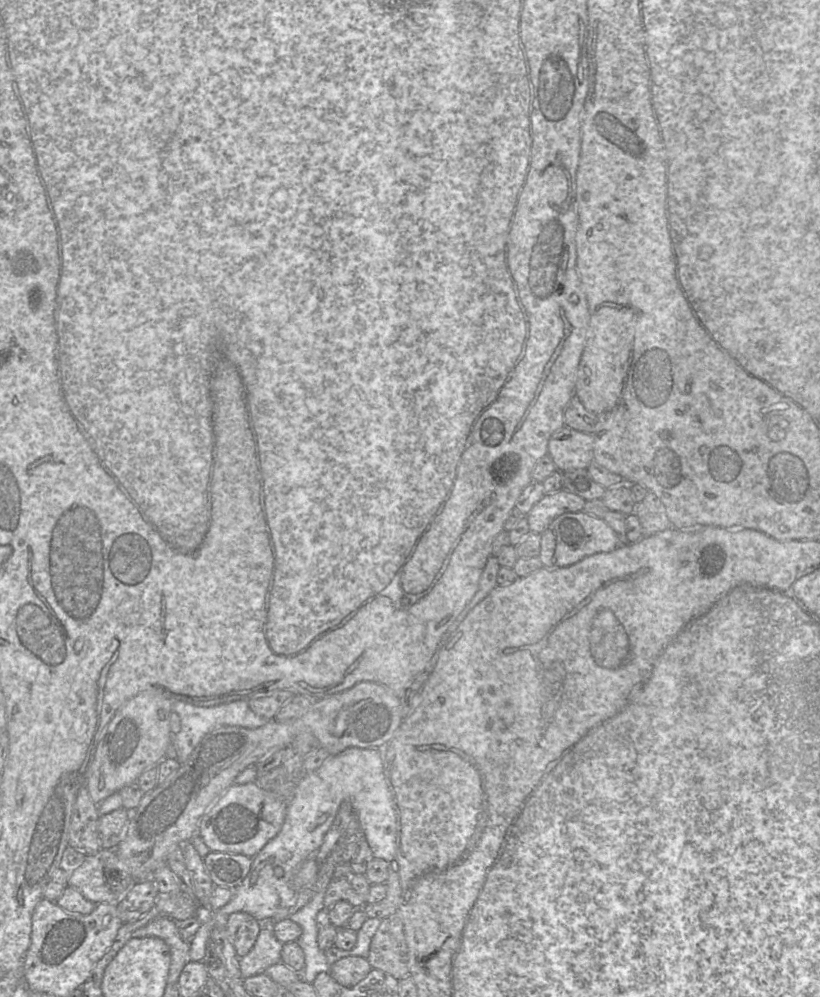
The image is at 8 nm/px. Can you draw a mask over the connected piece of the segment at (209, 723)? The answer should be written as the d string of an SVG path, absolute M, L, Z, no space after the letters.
M172 698L172 712L179 715L181 719L180 731L172 735L171 744L177 752L177 760L183 763L195 747L200 743L205 735L213 730L225 726L237 726L248 729L256 729L263 726L269 720L255 714L249 707L247 700L235 700L228 703L218 704L214 706L196 706L182 698Z

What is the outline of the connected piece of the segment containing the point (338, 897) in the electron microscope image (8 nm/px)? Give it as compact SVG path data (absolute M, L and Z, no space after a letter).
M350 862L340 864L333 873L328 884L324 908L337 902L346 901L354 907L363 907L369 894L371 884L364 874L352 871Z

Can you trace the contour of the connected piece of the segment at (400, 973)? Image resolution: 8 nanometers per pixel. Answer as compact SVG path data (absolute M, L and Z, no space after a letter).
M397 913L382 919L366 958L373 969L399 980L409 977L408 948L403 923Z

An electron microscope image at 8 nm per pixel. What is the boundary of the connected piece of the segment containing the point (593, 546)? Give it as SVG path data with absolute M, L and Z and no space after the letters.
M583 511L568 512L554 519L540 534L539 560L542 568L564 568L600 553L610 552L625 543L601 518Z

